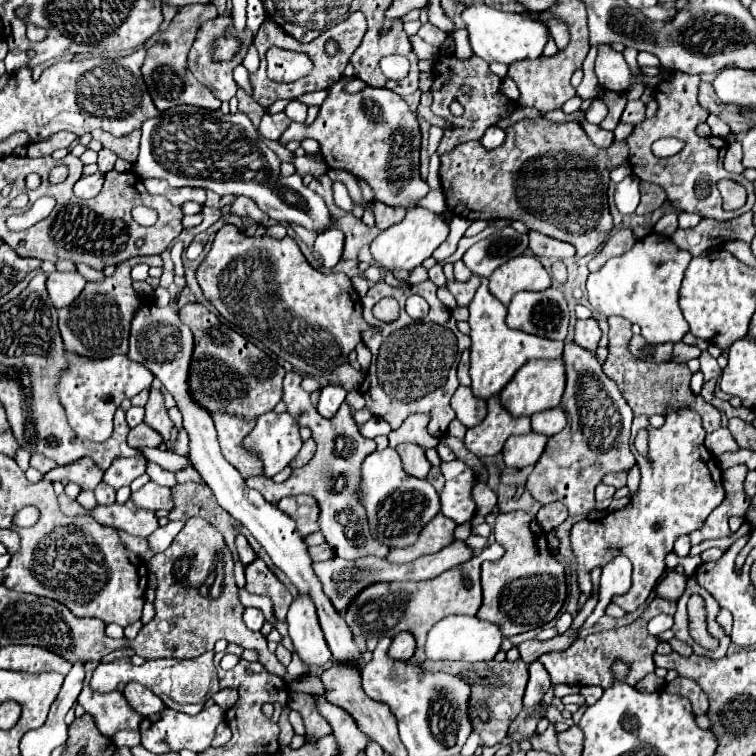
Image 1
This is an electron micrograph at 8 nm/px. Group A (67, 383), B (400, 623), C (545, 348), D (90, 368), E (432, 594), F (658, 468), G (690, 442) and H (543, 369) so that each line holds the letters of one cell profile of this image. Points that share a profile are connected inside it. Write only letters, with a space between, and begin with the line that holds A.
A D
B E
C
F G
H

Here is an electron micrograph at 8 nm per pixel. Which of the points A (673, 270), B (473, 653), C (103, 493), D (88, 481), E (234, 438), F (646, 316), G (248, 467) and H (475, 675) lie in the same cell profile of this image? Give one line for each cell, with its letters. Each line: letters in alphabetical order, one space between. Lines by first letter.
A F
B
C
D
E G
H

